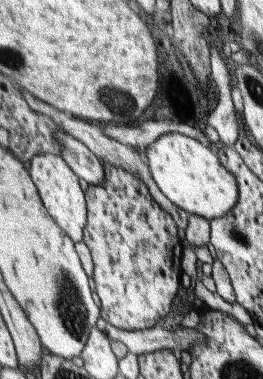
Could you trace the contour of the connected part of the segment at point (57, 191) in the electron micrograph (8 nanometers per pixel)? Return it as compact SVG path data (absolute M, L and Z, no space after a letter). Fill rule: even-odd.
M38 154L28 160L28 166L30 166L30 178L34 182L34 188L38 188L38 196L42 198L42 204L44 204L46 212L50 214L50 218L54 218L54 222L74 242L82 242L84 226L86 226L86 218L88 218L88 210L84 208L86 198L82 198L82 190L78 188L78 178L66 166L66 160L60 156L52 156L52 154Z

